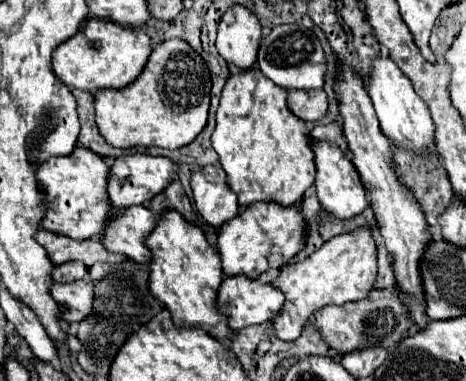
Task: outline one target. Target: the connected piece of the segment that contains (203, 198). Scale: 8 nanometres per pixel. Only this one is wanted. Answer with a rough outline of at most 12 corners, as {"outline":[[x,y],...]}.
{"outline":[[219,165],[191,177],[199,215],[215,229],[241,211]]}

